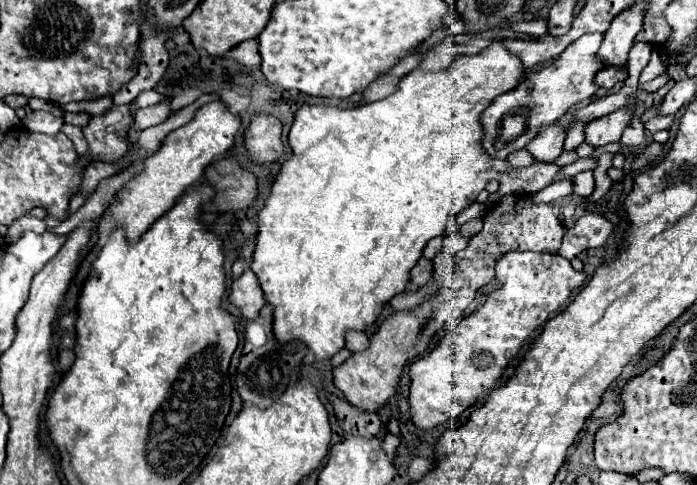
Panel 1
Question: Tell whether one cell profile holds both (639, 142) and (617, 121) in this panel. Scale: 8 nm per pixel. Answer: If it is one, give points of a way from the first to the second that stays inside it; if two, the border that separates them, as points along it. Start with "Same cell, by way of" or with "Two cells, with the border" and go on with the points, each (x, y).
Two cells, with the border (619, 142), (621, 140), (621, 137), (623, 136), (624, 130), (631, 124), (631, 121), (635, 117), (640, 117)

